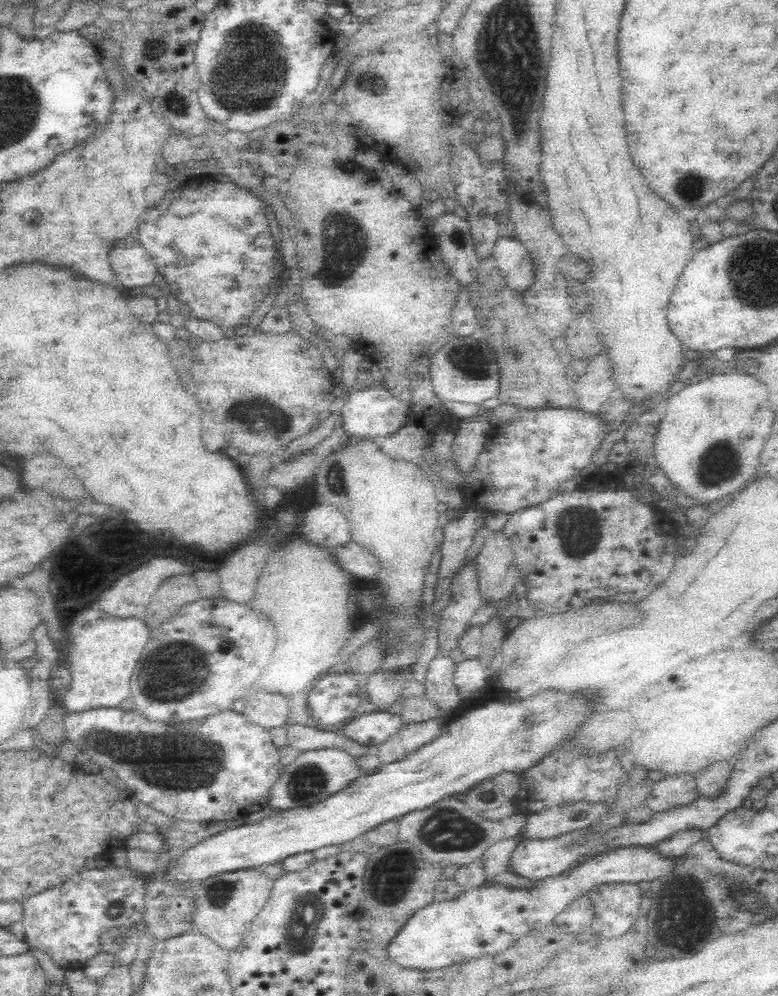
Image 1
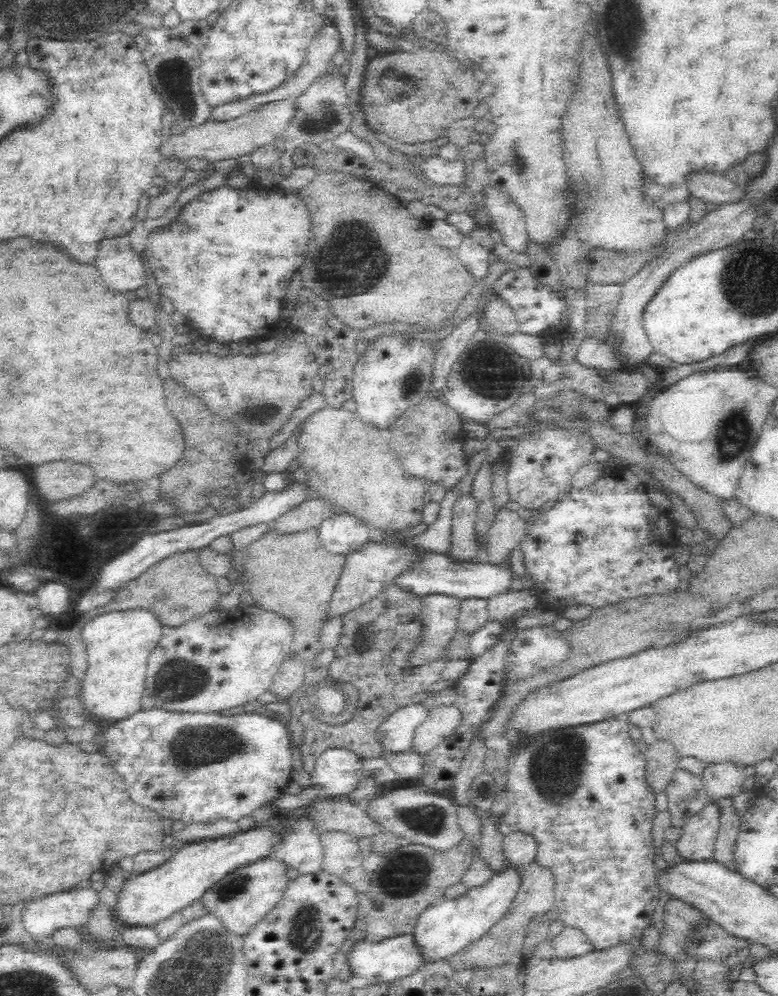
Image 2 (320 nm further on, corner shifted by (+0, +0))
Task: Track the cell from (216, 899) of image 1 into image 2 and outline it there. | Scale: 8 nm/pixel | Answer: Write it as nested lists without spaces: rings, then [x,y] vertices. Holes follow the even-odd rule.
[[[272,858],[238,868],[216,882],[203,894],[200,898],[202,906],[208,913],[214,915],[226,930],[243,937],[280,902],[288,882],[286,868],[279,860]]]

